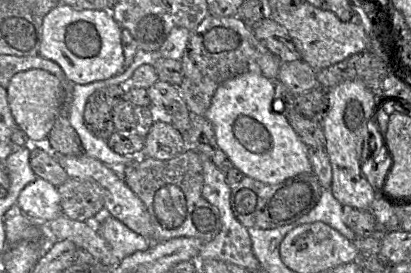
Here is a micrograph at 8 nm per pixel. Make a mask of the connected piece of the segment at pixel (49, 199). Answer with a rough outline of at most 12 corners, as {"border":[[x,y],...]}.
{"border":[[42,178],[24,187],[17,205],[29,218],[62,214],[57,187]]}

